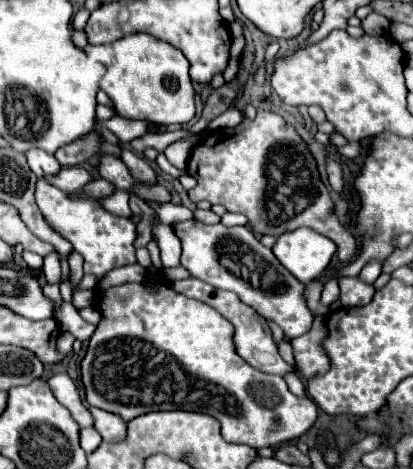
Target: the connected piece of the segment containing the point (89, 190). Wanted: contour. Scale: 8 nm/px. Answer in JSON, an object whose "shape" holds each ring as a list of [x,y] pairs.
{"shape":[[[96,178],[96,180],[90,180],[84,188],[78,191],[78,193],[85,193],[86,198],[71,198],[69,193],[46,184],[44,180],[38,180],[36,184],[36,200],[38,200],[38,208],[42,210],[42,216],[46,216],[46,222],[60,236],[70,240],[78,254],[82,254],[84,272],[96,274],[98,278],[102,278],[112,268],[136,262],[136,256],[134,256],[136,226],[134,222],[130,218],[122,218],[122,216],[116,216],[104,210],[102,204],[97,200],[99,197],[111,195],[114,190],[116,186],[112,182]]]}

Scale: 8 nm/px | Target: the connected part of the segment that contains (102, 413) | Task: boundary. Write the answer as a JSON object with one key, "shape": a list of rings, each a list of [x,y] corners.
{"shape":[[[90,406],[88,410],[94,418],[94,428],[98,430],[98,434],[102,436],[104,442],[118,442],[118,440],[126,438],[126,422],[122,422],[122,418],[114,416],[106,410],[94,408],[94,406]]]}

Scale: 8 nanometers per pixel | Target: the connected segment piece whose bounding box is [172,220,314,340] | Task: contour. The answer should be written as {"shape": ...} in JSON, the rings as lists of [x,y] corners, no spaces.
{"shape":[[[186,220],[172,224],[172,228],[182,242],[182,266],[194,278],[238,294],[238,298],[260,316],[274,320],[288,340],[294,340],[312,328],[312,312],[306,308],[306,300],[302,300],[304,284],[294,280],[294,276],[276,260],[272,250],[262,246],[246,226],[226,228],[224,224],[212,226],[200,220]]]}

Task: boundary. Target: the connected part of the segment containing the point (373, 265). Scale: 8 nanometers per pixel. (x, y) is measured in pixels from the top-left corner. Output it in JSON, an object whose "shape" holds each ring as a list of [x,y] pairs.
{"shape":[[[370,260],[370,262],[362,268],[360,278],[362,278],[364,282],[368,282],[368,284],[374,284],[374,280],[380,276],[380,272],[382,272],[382,260]]]}

